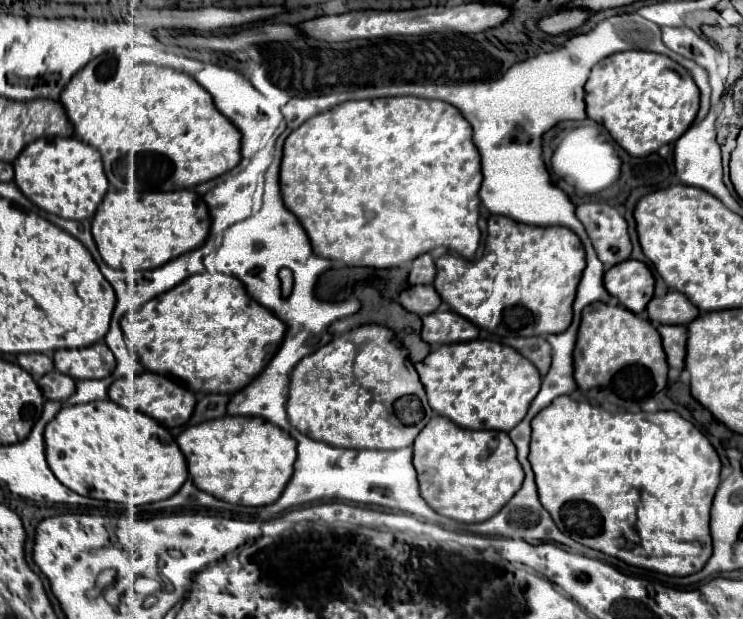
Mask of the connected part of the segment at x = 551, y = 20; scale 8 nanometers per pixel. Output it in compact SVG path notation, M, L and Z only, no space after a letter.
M579 9L559 11L559 13L543 17L539 21L539 29L547 35L561 35L561 33L567 33L571 29L581 27L589 15L591 15L589 11L579 11Z

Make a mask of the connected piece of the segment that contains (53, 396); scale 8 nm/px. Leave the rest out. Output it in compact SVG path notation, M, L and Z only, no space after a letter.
M51 371L39 379L39 387L45 399L51 401L67 401L75 393L75 381L61 371Z

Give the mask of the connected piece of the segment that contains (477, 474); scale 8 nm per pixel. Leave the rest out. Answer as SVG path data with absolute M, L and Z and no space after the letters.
M435 415L413 443L413 465L419 473L421 497L443 517L477 523L493 517L521 487L523 467L505 431L463 429Z

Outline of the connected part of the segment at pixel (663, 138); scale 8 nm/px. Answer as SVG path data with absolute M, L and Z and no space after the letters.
M623 51L607 57L605 61L597 63L585 83L585 103L587 103L587 117L593 121L601 117L603 127L609 135L633 157L647 157L659 151L663 145L675 143L695 121L699 109L699 89L691 79L689 71L683 69L669 57L659 53L645 53L645 51Z

